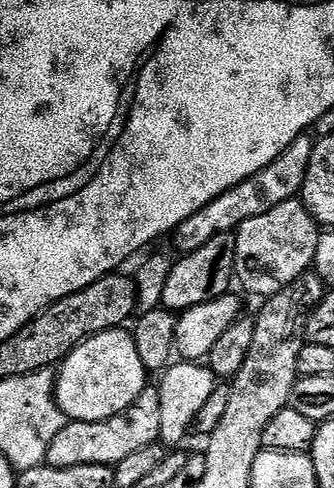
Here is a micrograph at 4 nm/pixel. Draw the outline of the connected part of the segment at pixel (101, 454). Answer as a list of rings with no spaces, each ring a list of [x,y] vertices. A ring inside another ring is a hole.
[[[148,387],[124,412],[104,421],[73,421],[53,439],[47,452],[46,464],[53,467],[77,467],[78,465],[116,466],[121,459],[141,451],[141,447],[154,445],[159,441],[161,431],[161,399],[159,390]]]

